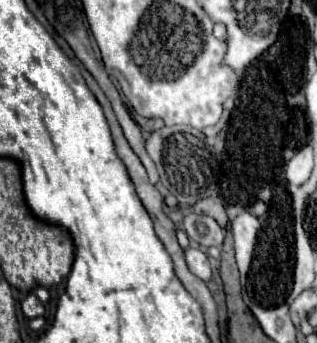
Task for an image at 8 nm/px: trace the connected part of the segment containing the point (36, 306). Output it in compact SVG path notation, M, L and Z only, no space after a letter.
M33 292L23 300L21 308L23 308L23 314L25 314L27 318L37 318L37 316L43 316L43 312L45 312L41 300L39 300Z

